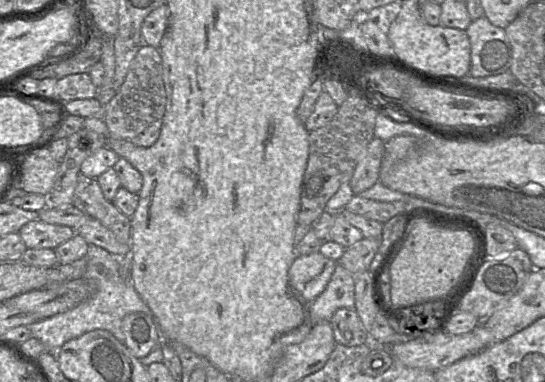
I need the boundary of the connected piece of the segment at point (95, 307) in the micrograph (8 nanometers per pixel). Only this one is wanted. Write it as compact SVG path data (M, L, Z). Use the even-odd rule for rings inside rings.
M88 244L85 257L87 266L82 278L86 279L91 286L92 295L68 311L27 325L32 337L40 340L56 360L57 353L65 342L96 329L110 332L116 339L125 344L125 334L122 330L124 316L134 312L152 315L150 308L139 296L132 283L130 255L112 255L99 246Z

